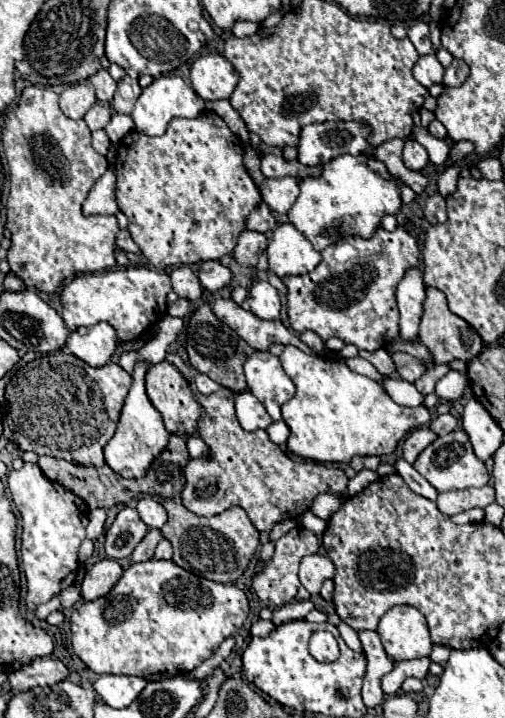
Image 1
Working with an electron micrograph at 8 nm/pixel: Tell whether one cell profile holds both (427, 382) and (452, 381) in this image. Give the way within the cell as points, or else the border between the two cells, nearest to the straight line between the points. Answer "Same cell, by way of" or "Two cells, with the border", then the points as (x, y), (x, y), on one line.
Two cells, with the border (435, 392), (436, 381), (442, 379), (451, 370)

